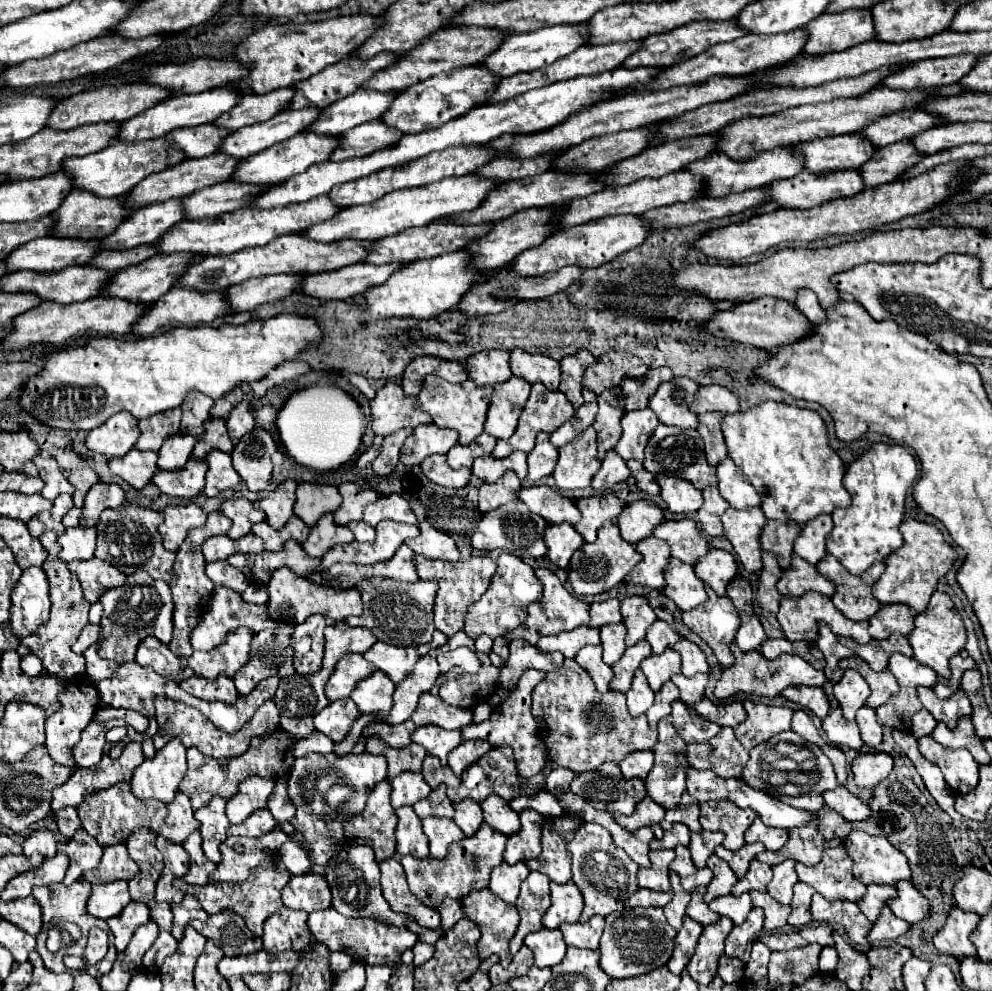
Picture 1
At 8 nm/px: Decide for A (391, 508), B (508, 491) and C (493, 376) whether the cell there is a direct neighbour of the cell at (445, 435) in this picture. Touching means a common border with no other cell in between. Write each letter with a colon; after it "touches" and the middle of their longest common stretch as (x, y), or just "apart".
A: apart
B: apart
C: apart

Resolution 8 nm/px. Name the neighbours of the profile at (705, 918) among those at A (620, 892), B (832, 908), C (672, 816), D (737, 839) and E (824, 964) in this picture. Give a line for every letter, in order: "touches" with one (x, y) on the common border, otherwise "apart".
A: apart
B: apart
C: apart
D: apart
E: apart

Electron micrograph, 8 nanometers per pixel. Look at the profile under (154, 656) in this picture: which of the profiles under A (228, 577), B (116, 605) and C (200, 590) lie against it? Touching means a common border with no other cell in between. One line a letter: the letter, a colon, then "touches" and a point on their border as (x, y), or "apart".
A: apart
B: touches (145, 638)
C: touches (174, 652)

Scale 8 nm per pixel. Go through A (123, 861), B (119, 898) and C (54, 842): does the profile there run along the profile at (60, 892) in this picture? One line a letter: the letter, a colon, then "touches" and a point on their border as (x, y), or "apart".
A: touches (86, 881)
B: touches (86, 906)
C: apart

